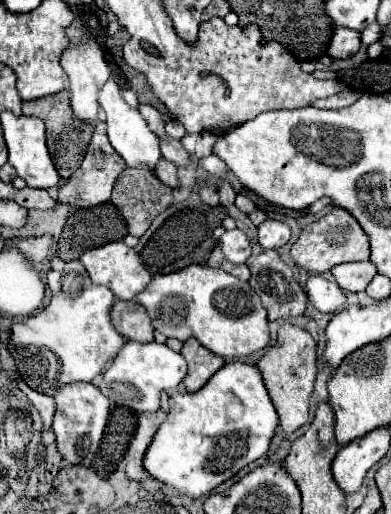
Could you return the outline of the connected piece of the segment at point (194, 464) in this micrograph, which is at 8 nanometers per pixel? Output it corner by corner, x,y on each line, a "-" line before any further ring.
226,363
196,393
172,393
166,421
144,455
144,469
186,497
208,495
242,467
260,459
278,427
276,409
254,365

